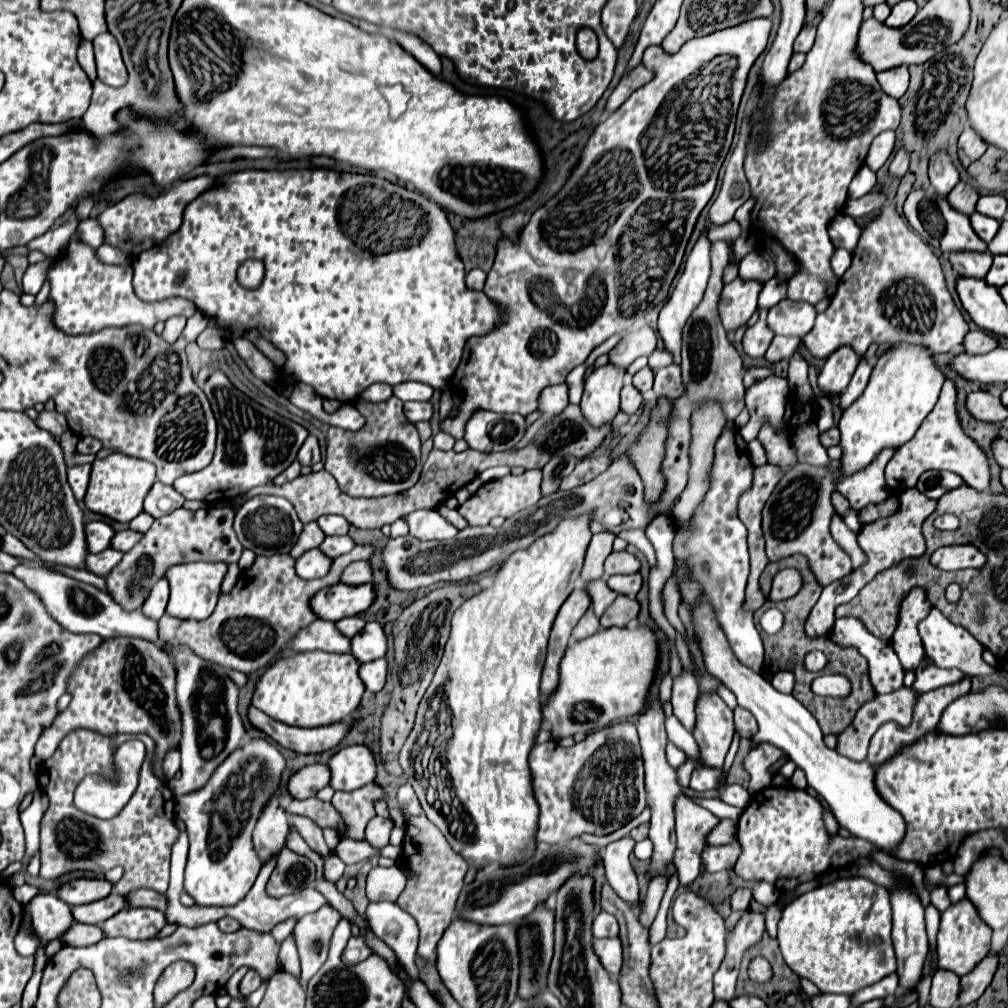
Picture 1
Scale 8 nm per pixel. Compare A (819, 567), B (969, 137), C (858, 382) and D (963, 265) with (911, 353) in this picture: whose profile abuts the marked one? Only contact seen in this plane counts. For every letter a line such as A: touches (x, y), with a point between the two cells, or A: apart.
A: touches (865, 466)
B: apart
C: touches (863, 390)
D: apart

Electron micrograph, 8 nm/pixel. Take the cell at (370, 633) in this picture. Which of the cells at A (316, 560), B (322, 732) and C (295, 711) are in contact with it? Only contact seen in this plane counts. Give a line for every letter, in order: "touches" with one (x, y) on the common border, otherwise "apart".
A: apart
B: apart
C: touches (355, 658)

